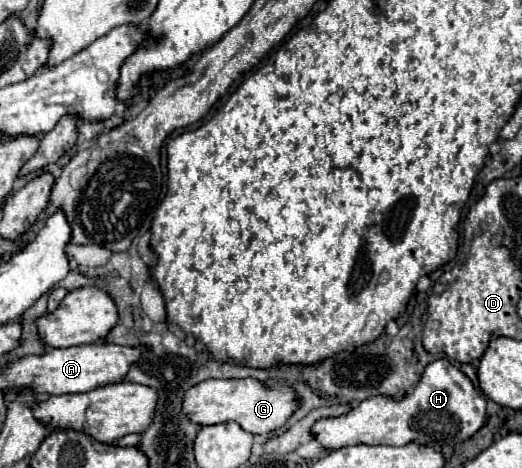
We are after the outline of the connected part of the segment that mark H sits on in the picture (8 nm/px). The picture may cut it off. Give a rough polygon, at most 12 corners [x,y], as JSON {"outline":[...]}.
{"outline":[[448,359],[400,401],[370,397],[312,427],[328,449],[474,437],[486,397]]}

